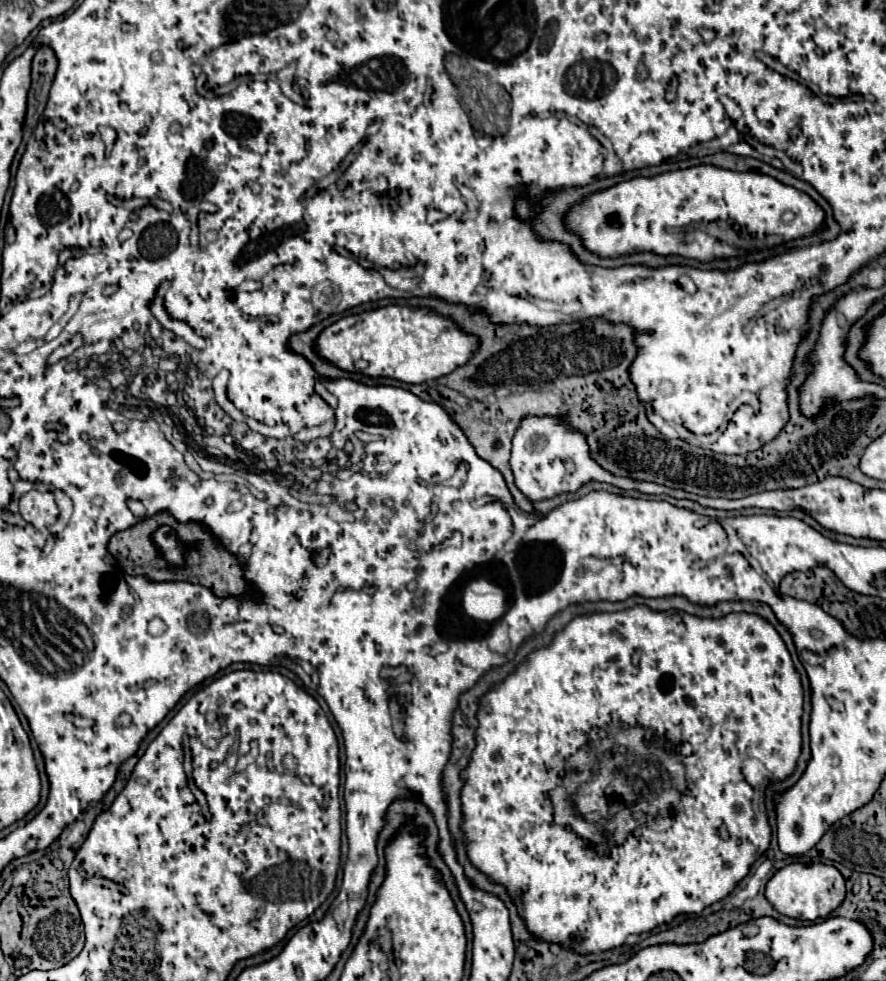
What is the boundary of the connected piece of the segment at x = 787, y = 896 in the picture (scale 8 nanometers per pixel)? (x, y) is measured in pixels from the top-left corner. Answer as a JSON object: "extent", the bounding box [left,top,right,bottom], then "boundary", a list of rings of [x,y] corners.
{"extent":[765,863,847,921],"boundary":[[[825,863],[785,865],[769,879],[769,883],[765,887],[765,897],[773,903],[773,907],[779,913],[789,915],[793,919],[801,919],[801,921],[825,919],[831,911],[835,911],[843,903],[845,893],[847,893],[847,889],[845,889],[843,875],[833,865],[825,865]]]}

